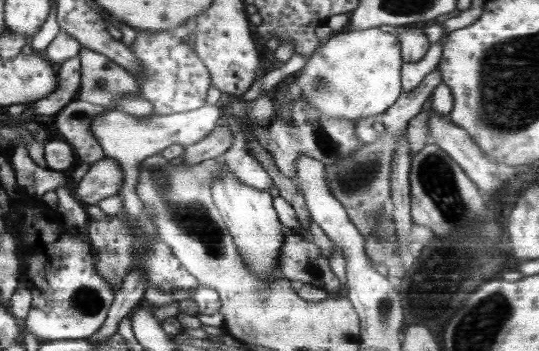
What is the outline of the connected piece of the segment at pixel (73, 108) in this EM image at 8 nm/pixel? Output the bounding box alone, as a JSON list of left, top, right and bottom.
[53,100,108,165]

